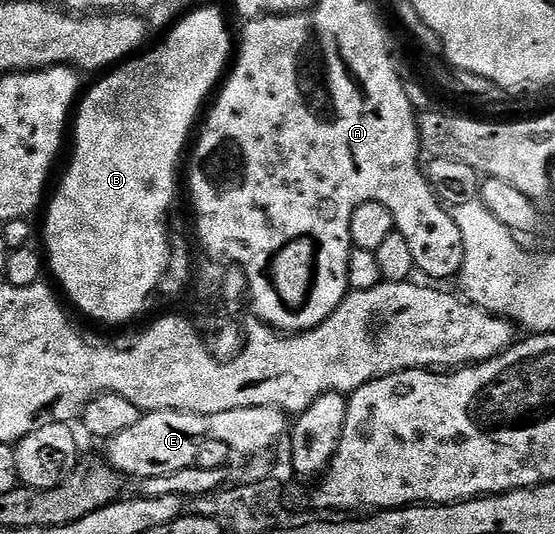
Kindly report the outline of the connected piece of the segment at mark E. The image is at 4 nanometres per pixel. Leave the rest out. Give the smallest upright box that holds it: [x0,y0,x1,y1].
[106,411,208,481]

